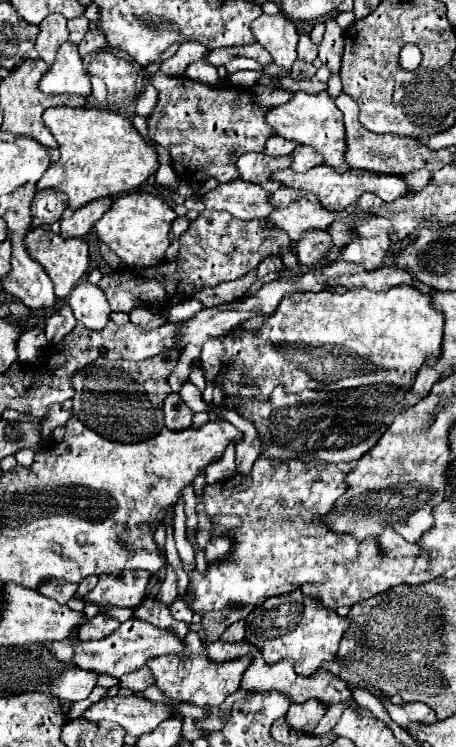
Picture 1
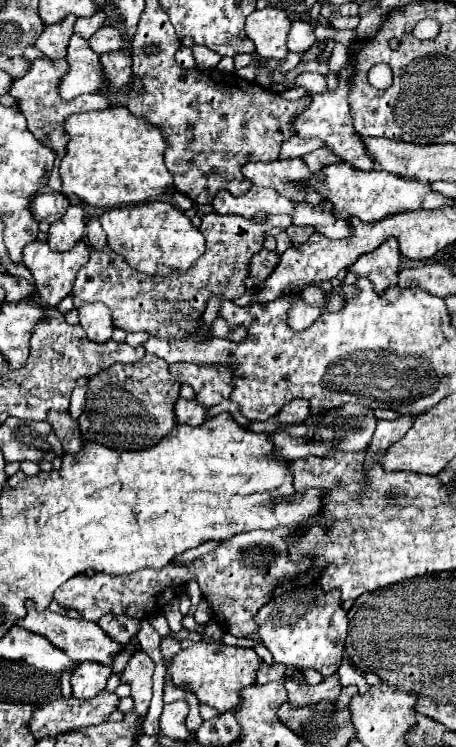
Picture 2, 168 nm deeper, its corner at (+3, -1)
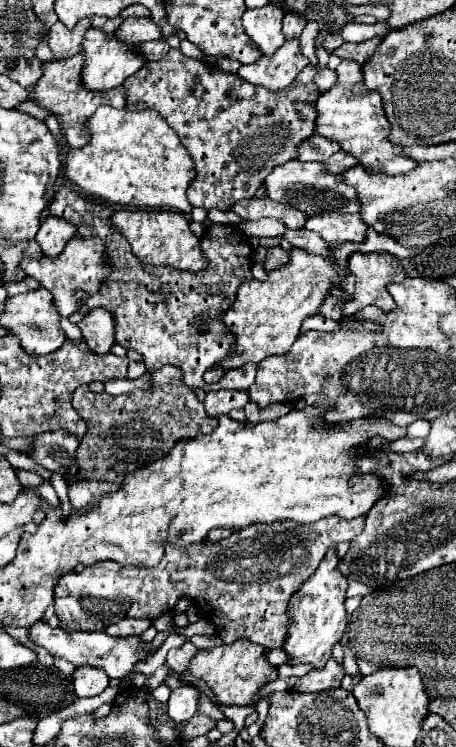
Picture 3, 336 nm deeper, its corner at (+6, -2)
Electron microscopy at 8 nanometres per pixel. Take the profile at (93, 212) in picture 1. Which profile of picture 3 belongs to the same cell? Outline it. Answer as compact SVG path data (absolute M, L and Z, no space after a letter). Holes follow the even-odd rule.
M49 216L41 224L35 240L39 242L45 256L59 256L63 252L65 244L75 236L75 232L77 232L77 228L73 224L69 224L67 220Z

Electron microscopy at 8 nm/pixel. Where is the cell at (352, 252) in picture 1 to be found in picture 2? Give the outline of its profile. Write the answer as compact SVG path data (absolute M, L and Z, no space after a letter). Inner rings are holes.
M396 239L384 241L380 249L374 249L370 255L360 257L350 267L350 271L356 273L356 277L370 279L376 293L394 287L398 283L398 271L400 271L400 251Z

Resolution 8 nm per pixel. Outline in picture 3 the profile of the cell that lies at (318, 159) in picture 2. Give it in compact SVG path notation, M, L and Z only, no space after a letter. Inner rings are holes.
M339 150L325 162L325 168L329 170L329 174L341 174L345 168L351 168L355 164L357 164L357 160L353 156L349 156L349 154Z

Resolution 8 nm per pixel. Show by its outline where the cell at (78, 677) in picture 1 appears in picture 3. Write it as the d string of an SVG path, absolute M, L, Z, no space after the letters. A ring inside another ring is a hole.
M79 666L73 674L75 694L79 698L83 696L97 696L109 686L109 678L103 670L97 670L93 666Z

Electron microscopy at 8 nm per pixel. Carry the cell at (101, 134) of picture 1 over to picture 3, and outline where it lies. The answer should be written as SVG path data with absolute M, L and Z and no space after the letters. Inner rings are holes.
M101 106L85 124L89 132L89 144L77 150L67 152L65 160L65 178L77 190L101 198L109 204L121 204L131 208L171 208L177 212L191 212L191 204L187 202L185 190L195 176L193 160L185 146L179 142L179 136L169 124L155 112L129 112L129 110L115 110L111 106Z

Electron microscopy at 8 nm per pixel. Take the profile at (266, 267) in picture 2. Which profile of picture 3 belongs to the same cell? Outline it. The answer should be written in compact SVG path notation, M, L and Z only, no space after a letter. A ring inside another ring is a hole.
M273 246L273 248L267 250L267 260L265 260L263 266L265 266L265 270L269 272L269 270L275 270L275 268L287 264L287 262L289 262L289 254L283 252L281 246Z

